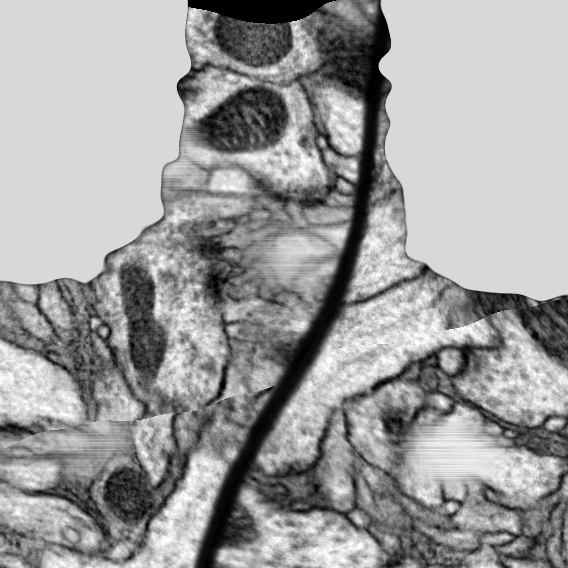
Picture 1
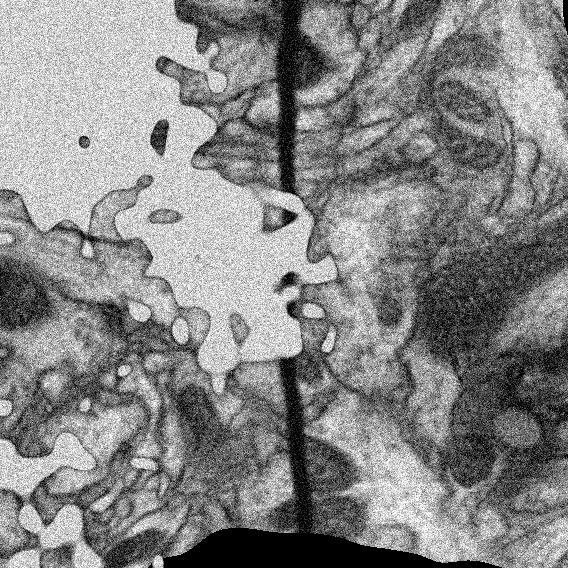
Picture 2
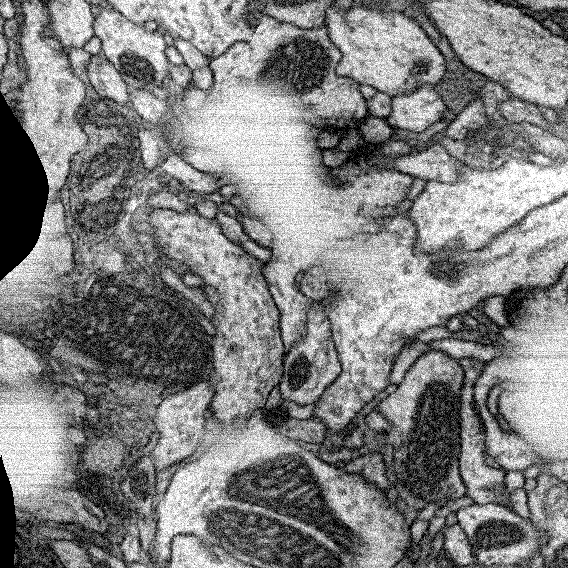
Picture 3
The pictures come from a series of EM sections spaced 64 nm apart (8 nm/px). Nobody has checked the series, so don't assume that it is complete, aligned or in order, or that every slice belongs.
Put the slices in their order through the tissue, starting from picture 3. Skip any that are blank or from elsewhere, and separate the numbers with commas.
3, 2, 1

